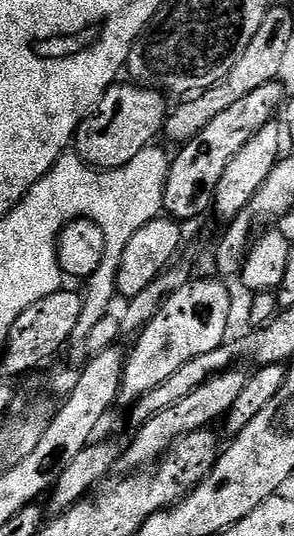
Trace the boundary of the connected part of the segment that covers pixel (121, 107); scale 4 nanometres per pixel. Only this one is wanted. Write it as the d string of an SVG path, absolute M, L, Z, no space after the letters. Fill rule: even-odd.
M115 83L111 85L100 99L100 103L95 105L92 112L83 121L82 126L76 134L76 152L87 165L99 170L109 171L111 169L119 169L129 163L135 161L140 155L140 151L151 148L155 143L154 136L163 132L166 115L168 112L167 98L159 93L156 89L143 89L137 83Z

